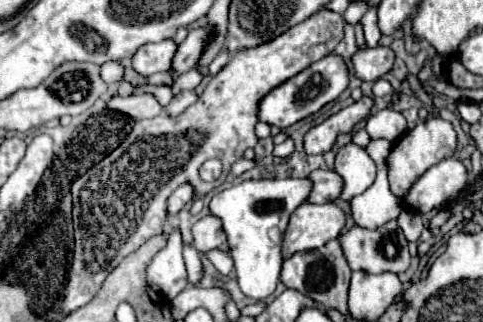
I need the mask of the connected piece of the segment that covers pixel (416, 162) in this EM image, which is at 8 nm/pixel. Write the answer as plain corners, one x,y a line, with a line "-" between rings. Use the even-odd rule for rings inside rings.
432,117
422,123
418,123
412,131
408,131
390,151
388,155
388,179
390,179
390,191
404,199
412,187
432,165
440,163
446,157
452,157
456,151
456,133
448,121
442,117

